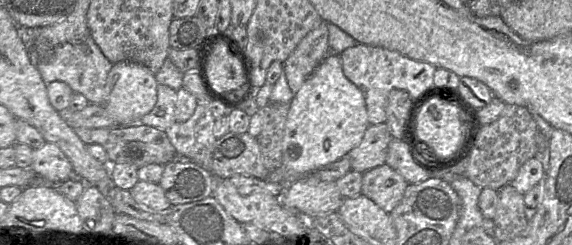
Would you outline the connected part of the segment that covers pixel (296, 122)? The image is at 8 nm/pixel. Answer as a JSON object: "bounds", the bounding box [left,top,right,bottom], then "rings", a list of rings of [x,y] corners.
{"bounds":[282,49,370,174],"rings":[[[329,49],[329,54],[317,66],[314,72],[305,80],[304,84],[301,86],[299,91],[294,94],[292,100],[289,103],[289,111],[285,123],[284,136],[282,140],[282,167],[287,170],[295,171],[299,174],[311,174],[318,169],[339,160],[344,155],[348,154],[352,149],[357,147],[360,144],[365,134],[365,131],[369,126],[370,124],[368,121],[364,94],[345,76],[342,69],[342,61],[340,55],[331,54]]]}

